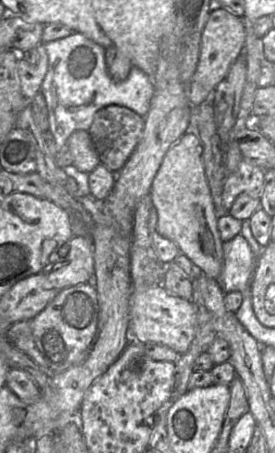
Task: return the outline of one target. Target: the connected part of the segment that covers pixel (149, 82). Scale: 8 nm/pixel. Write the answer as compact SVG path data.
M73 33L65 38L44 43L44 49L48 55L48 69L40 92L44 95L47 104L49 128L55 139L56 155L62 149L67 149L67 139L74 131L87 131L95 113L106 105L116 104L128 107L141 117L147 114L154 94L154 83L153 79L138 67L132 66L125 80L114 81L106 68L106 49L81 33Z

